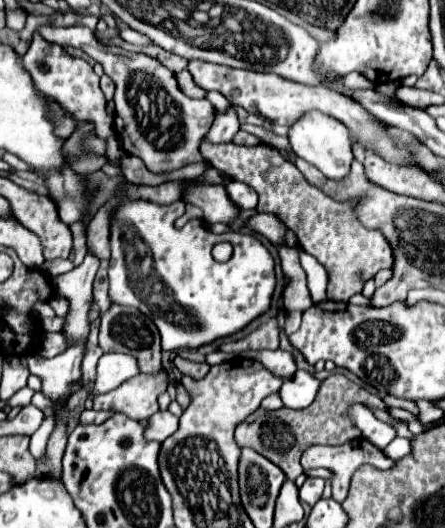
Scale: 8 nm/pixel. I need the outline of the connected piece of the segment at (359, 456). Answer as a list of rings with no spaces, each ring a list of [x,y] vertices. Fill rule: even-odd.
[[[363,437],[349,441],[347,445],[339,445],[339,447],[311,445],[301,457],[303,469],[325,467],[333,473],[331,497],[339,503],[347,497],[351,475],[363,463],[375,465],[377,469],[391,469],[395,465],[393,459],[389,459],[381,449],[375,449],[375,445],[371,445]]]

